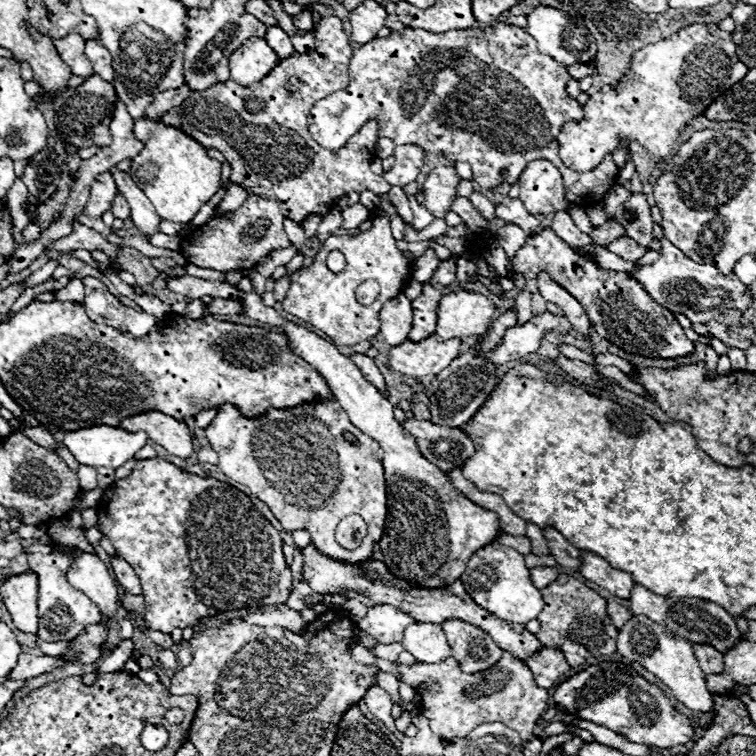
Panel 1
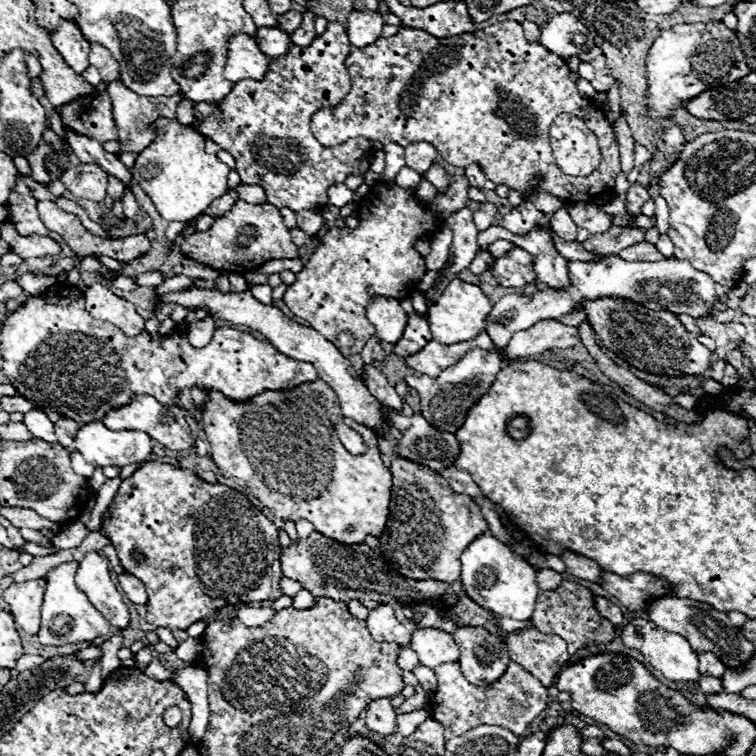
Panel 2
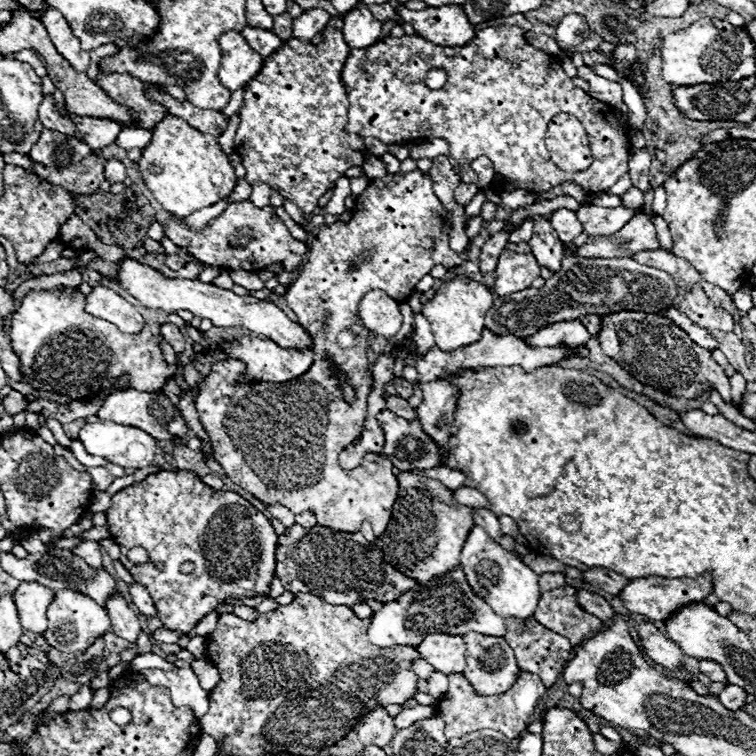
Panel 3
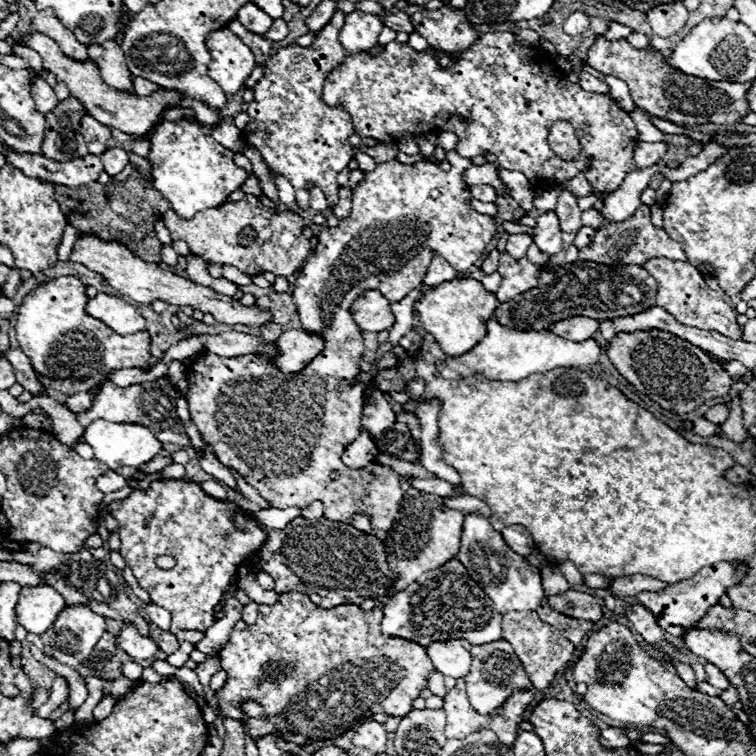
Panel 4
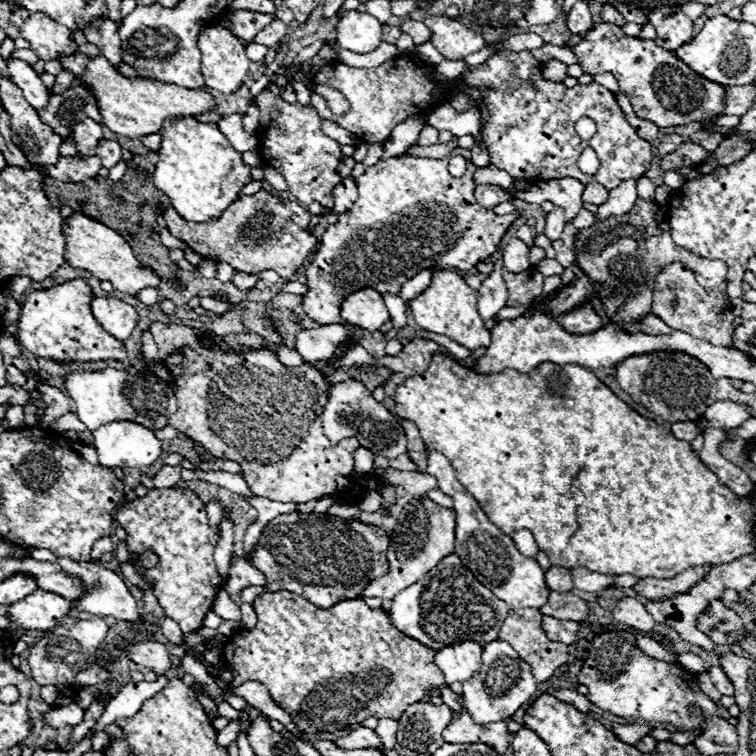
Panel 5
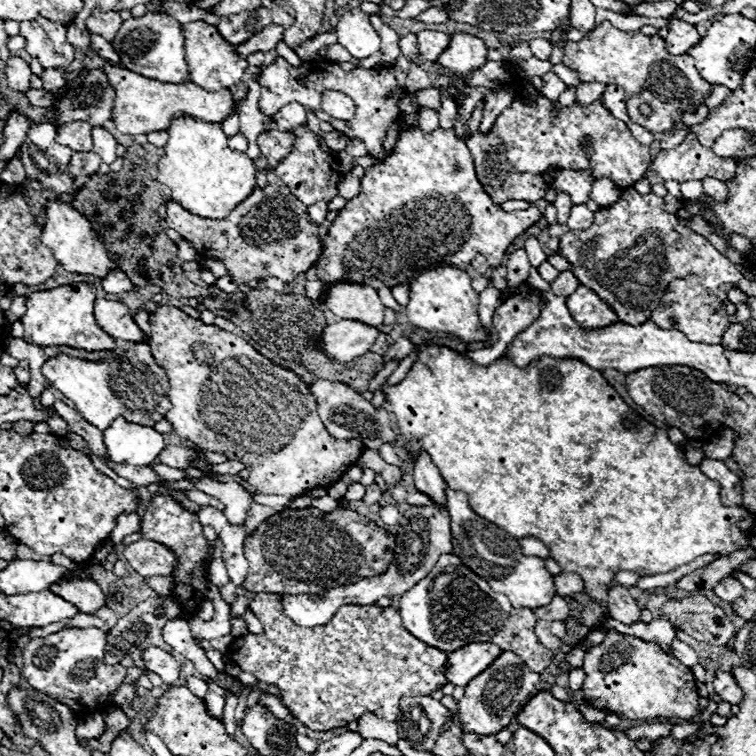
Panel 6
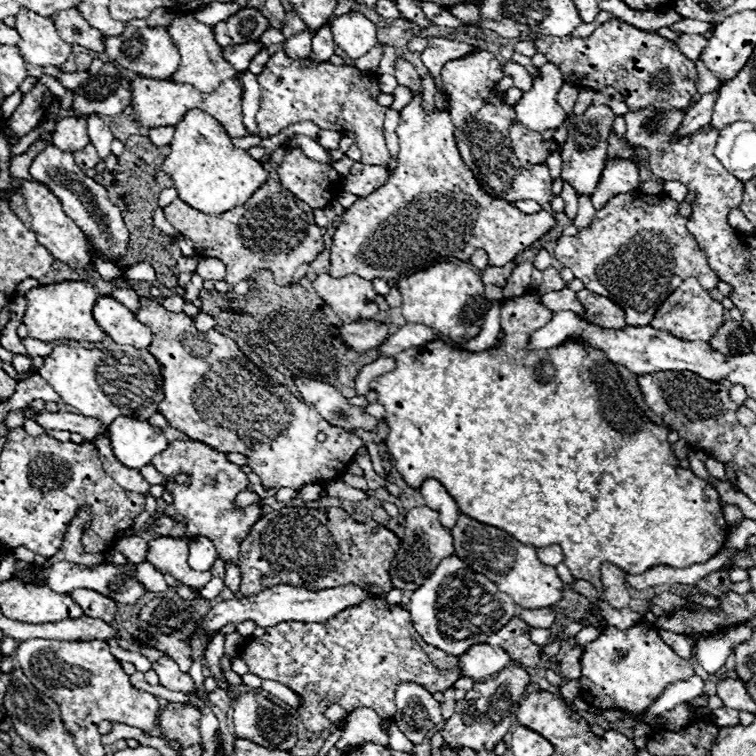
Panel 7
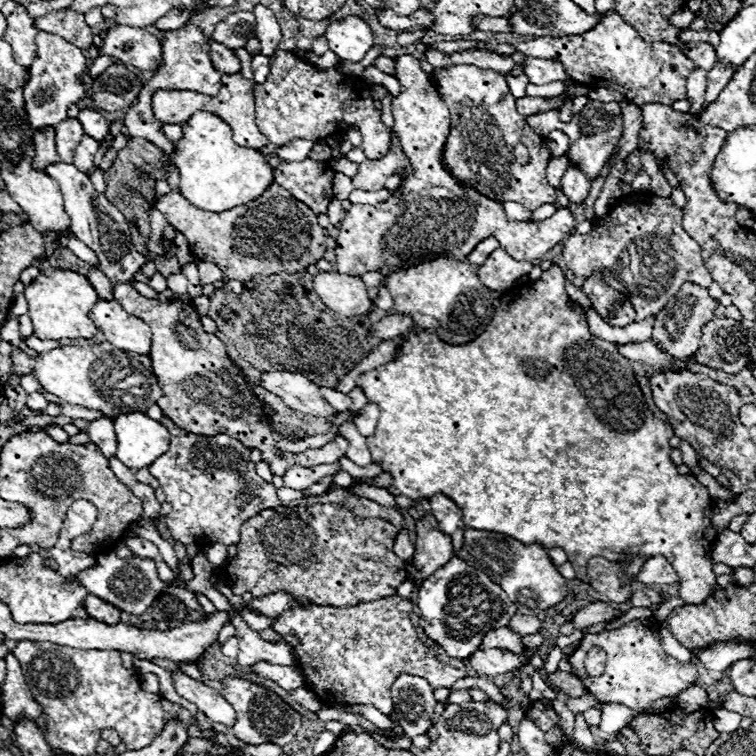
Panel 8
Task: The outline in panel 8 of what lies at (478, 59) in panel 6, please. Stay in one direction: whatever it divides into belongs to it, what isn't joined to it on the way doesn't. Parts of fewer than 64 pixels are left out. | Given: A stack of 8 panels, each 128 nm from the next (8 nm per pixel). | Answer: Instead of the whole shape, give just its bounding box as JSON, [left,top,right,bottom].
[434,64,556,210]

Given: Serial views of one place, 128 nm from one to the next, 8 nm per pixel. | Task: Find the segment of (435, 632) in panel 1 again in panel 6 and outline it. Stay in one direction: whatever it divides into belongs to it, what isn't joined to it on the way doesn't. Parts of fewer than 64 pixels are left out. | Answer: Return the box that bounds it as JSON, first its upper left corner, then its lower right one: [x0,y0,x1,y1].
[446,642,500,686]

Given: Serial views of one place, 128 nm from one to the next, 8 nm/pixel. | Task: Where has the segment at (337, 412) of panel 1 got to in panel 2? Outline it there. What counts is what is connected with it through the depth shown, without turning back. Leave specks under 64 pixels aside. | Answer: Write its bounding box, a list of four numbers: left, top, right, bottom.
[202,380,392,544]

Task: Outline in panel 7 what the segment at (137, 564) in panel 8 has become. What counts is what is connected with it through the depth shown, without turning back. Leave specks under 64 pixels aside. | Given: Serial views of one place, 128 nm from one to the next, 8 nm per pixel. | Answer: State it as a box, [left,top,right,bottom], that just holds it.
[14,560,144,604]

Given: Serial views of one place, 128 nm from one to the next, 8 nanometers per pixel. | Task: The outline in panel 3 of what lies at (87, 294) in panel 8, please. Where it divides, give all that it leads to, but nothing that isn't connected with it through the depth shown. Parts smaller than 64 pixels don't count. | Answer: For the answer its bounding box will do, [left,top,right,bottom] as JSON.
[10,288,182,400]

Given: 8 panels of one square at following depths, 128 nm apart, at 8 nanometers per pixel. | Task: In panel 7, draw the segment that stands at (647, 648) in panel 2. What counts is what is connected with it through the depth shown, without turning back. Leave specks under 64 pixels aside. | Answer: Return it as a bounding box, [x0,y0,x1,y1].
[600,564,630,610]

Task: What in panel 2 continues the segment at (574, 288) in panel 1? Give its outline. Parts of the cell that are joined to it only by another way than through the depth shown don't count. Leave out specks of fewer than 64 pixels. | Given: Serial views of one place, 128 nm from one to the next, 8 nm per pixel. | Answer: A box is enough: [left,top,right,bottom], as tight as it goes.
[584,298,710,376]

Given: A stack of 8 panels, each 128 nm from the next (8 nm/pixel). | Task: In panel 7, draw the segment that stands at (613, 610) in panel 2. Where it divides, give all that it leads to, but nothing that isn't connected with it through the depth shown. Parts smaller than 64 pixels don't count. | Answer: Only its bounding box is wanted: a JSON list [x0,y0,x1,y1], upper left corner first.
[520,608,556,628]

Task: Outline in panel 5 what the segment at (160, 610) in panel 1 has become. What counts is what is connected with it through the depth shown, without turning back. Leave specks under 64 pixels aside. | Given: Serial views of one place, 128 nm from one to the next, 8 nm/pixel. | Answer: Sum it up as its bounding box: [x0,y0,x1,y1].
[114,486,224,632]

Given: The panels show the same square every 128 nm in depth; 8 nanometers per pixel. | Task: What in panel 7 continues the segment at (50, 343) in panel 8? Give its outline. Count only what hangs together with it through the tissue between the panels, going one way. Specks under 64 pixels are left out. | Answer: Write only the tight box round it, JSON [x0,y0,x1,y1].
[22,338,52,358]

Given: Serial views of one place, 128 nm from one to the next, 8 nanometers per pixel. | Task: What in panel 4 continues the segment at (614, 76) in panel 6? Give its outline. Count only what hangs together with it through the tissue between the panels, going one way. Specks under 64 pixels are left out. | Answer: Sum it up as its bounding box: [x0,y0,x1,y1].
[588,36,752,124]

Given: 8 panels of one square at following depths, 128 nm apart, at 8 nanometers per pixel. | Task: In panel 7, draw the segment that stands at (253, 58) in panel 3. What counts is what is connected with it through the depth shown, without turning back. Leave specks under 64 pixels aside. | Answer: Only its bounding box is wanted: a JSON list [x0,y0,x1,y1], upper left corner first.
[170,16,238,92]

